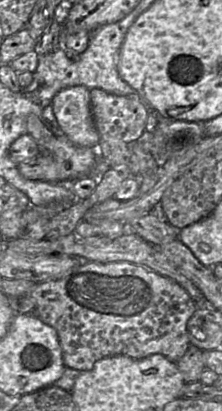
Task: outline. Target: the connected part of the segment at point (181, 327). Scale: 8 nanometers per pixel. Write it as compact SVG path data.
M86 261L59 279L36 283L29 295L36 302L38 318L56 330L65 367L87 371L97 360L114 355L144 358L161 354L177 362L191 346L187 323L196 303L177 282L138 264Z

